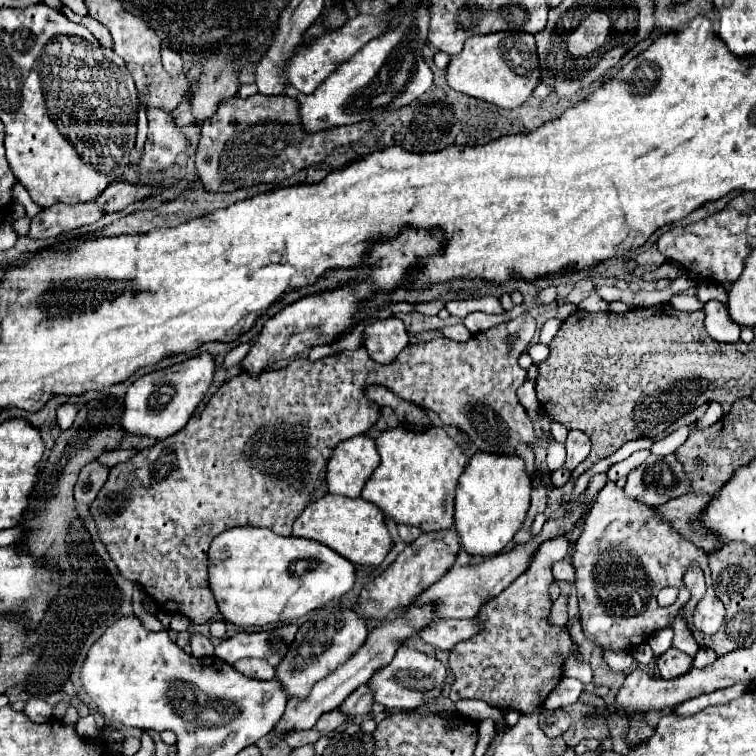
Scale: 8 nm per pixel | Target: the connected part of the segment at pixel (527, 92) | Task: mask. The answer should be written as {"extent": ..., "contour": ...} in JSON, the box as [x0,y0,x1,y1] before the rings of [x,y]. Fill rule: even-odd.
{"extent":[447,32,541,108],"contour":[[[503,32],[467,38],[463,50],[447,66],[447,84],[467,96],[481,98],[501,108],[521,106],[541,82],[535,38],[527,32]]]}

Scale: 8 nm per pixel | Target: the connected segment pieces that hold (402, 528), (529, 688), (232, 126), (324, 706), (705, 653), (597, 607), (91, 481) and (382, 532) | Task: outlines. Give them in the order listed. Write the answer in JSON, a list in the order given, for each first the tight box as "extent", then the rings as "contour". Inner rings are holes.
[{"extent":[399,524,421,544],"contour":[[[399,524],[399,538],[405,542],[405,544],[411,544],[415,538],[421,536],[421,530],[419,528],[411,528],[411,526],[405,526],[405,524]]]},{"extent":[449,538,575,714],"contour":[[[565,538],[545,542],[535,554],[531,568],[521,574],[519,580],[515,580],[507,590],[495,596],[491,604],[483,606],[479,612],[479,618],[485,622],[483,632],[467,642],[461,642],[449,654],[449,670],[455,676],[449,694],[453,702],[465,698],[485,698],[489,706],[499,710],[531,714],[557,686],[561,680],[561,666],[575,650],[575,644],[565,626],[559,628],[547,622],[553,606],[547,590],[553,582],[551,566],[553,562],[559,562],[567,556],[567,546],[569,540]]]},{"extent":[195,94,371,192],"contour":[[[255,94],[251,98],[235,96],[223,102],[215,116],[203,122],[201,130],[195,170],[203,188],[207,192],[233,192],[261,182],[281,182],[299,170],[323,162],[333,148],[359,140],[371,130],[371,122],[307,134],[299,124],[297,102],[293,98],[267,98]]]},{"extent":[269,604,435,746],"contour":[[[411,604],[405,608],[405,614],[403,616],[397,616],[395,620],[389,620],[389,622],[381,622],[375,630],[369,632],[367,640],[363,642],[363,646],[347,660],[343,662],[335,672],[331,672],[327,678],[319,680],[313,690],[309,692],[309,696],[305,700],[299,700],[299,698],[289,698],[287,702],[287,710],[283,712],[283,716],[279,718],[279,722],[273,726],[273,730],[269,732],[269,742],[271,746],[275,746],[279,742],[281,736],[287,736],[291,732],[299,732],[299,730],[309,730],[311,726],[315,726],[315,722],[319,720],[321,714],[325,712],[331,712],[331,710],[337,710],[343,700],[355,692],[361,684],[365,684],[377,670],[385,668],[391,658],[395,656],[395,650],[399,650],[399,646],[403,646],[409,638],[413,636],[419,636],[419,632],[423,628],[427,628],[431,622],[435,620],[435,606],[433,604],[423,604],[423,606],[417,606],[417,604]]]},{"extent":[693,648,717,668],"contour":[[[699,648],[697,656],[695,656],[695,662],[693,662],[693,666],[695,666],[695,668],[705,668],[705,666],[713,664],[715,660],[717,660],[717,654],[715,654],[713,650],[707,650],[707,648]]]},{"extent":[575,482,725,650],"contour":[[[607,482],[599,492],[583,530],[575,542],[575,586],[579,596],[579,620],[583,632],[599,648],[633,650],[655,630],[669,626],[683,606],[691,600],[691,592],[683,584],[683,574],[691,562],[697,562],[705,574],[707,592],[695,610],[695,626],[703,632],[715,634],[725,618],[725,606],[719,602],[713,586],[708,556],[685,542],[665,518],[655,516],[655,508],[631,498],[613,482]],[[661,588],[679,588],[675,604],[661,608],[655,600]]]},{"extent":[75,460,109,504],"contour":[[[93,460],[89,464],[83,466],[83,470],[79,472],[79,480],[75,484],[75,500],[83,502],[83,504],[91,504],[99,490],[103,488],[107,476],[109,476],[109,466],[101,464],[99,460]]]},{"extent":[293,494,393,566],"contour":[[[327,494],[325,498],[309,504],[293,524],[293,536],[319,540],[343,558],[349,558],[357,566],[379,566],[393,548],[393,538],[385,526],[385,514],[363,498],[343,498]]]}]

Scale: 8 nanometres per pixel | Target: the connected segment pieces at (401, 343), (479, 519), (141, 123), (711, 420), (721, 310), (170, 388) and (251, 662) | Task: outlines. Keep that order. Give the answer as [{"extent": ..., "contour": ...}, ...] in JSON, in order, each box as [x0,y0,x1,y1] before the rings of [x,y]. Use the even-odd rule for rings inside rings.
[{"extent":[365,318,407,364],"contour":[[[399,318],[373,320],[365,328],[365,350],[377,364],[393,362],[407,344],[407,330]]]},{"extent":[455,452,531,556],"contour":[[[475,452],[455,490],[455,530],[461,536],[463,550],[471,556],[499,554],[521,528],[529,510],[529,496],[531,480],[517,454]]]},{"extent":[135,108,147,152],"contour":[[[141,108],[137,113],[137,134],[135,142],[135,150],[141,152],[143,150],[143,144],[145,144],[147,139],[147,114],[145,110]]]},{"extent":[697,402,723,428],"contour":[[[711,402],[709,404],[709,408],[707,408],[707,412],[697,420],[697,428],[709,428],[709,426],[713,426],[717,420],[721,420],[723,418],[723,408],[717,404],[717,402]]]},{"extent":[703,300,741,342],"contour":[[[709,300],[705,304],[703,312],[707,314],[705,328],[711,334],[711,338],[721,340],[721,342],[735,342],[735,340],[739,340],[741,326],[731,320],[727,304],[717,302],[717,300]]]},{"extent":[121,354,215,440],"contour":[[[199,354],[171,368],[155,370],[151,374],[141,376],[131,384],[125,394],[121,428],[131,436],[147,436],[153,440],[165,440],[177,434],[181,428],[185,428],[191,414],[209,390],[215,370],[215,360],[209,354]]]},{"extent":[233,658,275,680],"contour":[[[243,658],[235,662],[233,666],[241,674],[249,674],[251,678],[257,678],[257,680],[269,680],[271,676],[275,676],[275,668],[269,662],[259,660],[259,658]]]}]

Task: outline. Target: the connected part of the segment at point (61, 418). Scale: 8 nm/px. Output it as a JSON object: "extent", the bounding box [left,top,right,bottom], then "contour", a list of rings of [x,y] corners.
{"extent":[57,404,77,430],"contour":[[[63,404],[57,412],[57,424],[61,430],[67,430],[73,426],[75,422],[75,416],[77,416],[77,408],[73,404]]]}

